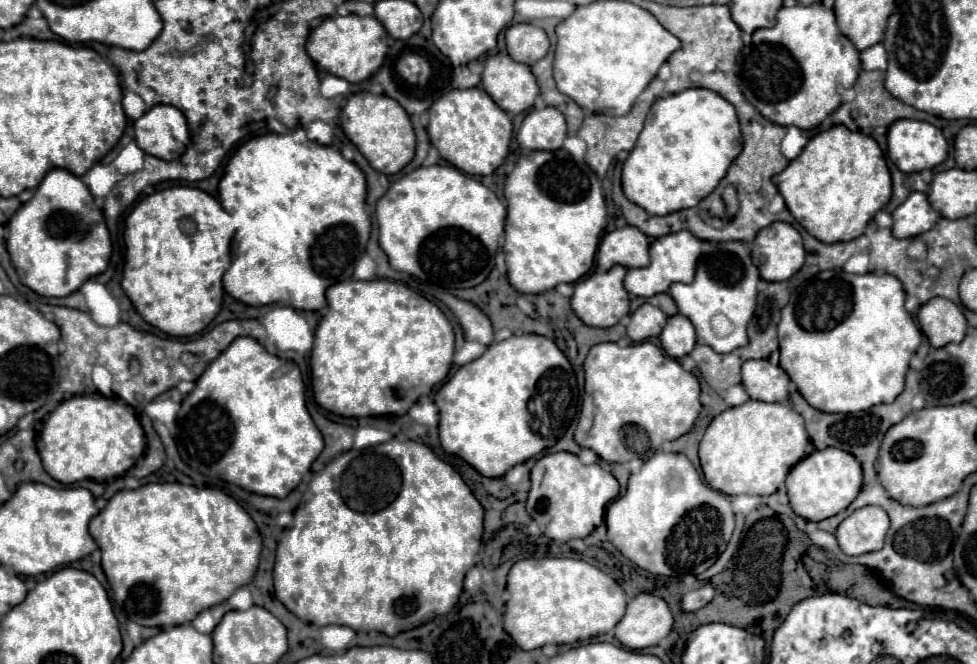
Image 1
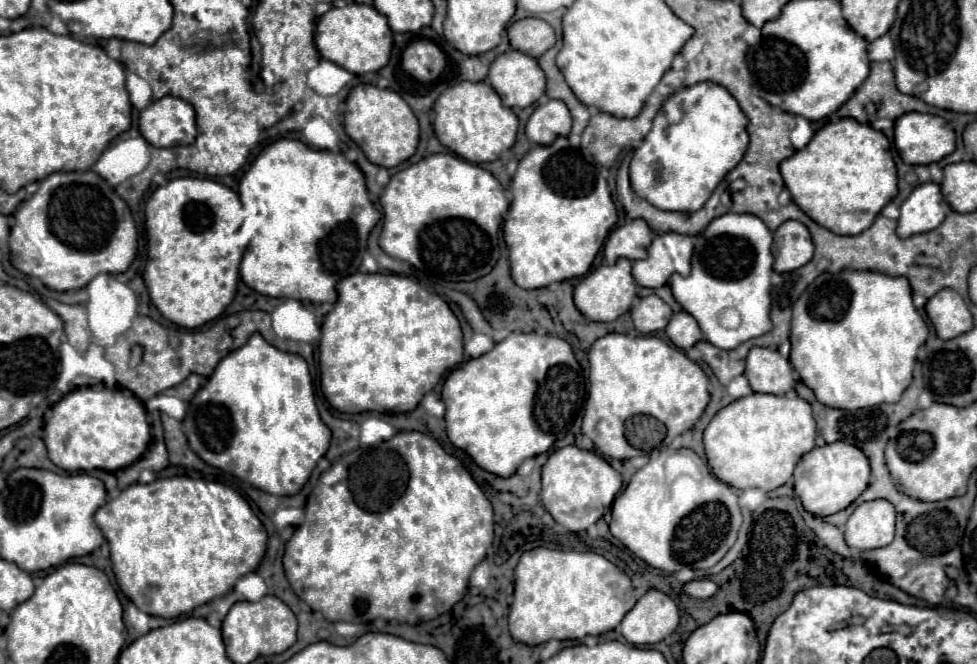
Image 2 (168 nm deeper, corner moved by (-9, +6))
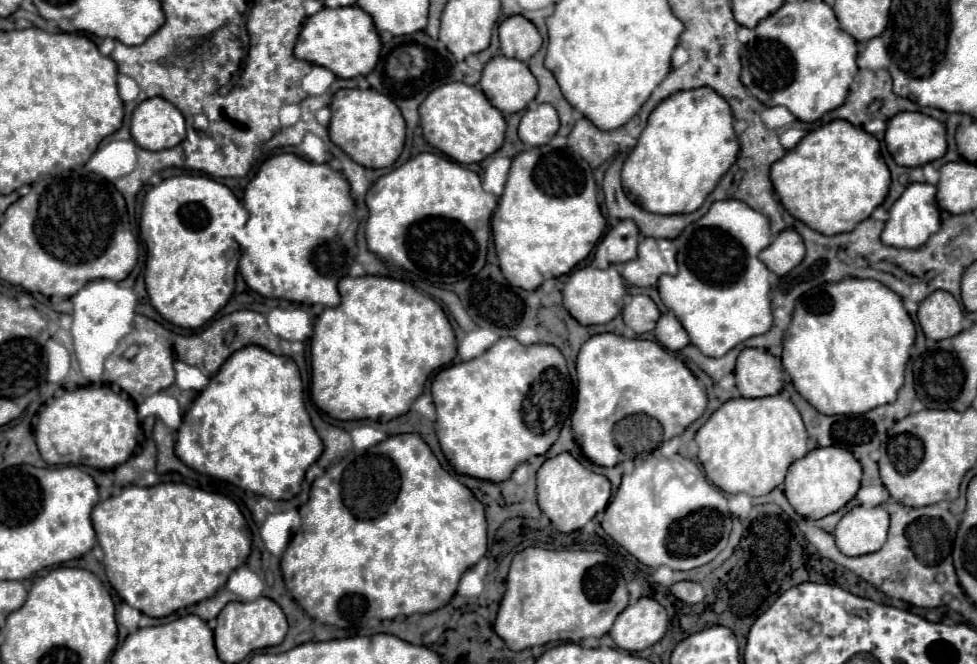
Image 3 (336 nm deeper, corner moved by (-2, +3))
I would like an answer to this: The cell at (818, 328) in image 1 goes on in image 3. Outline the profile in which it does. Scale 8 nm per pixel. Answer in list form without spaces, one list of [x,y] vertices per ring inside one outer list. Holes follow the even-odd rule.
[[[845,278],[813,288],[797,300],[784,336],[783,368],[791,376],[795,390],[821,414],[865,414],[877,406],[895,402],[903,386],[903,372],[913,342],[913,320],[893,290],[877,280]]]

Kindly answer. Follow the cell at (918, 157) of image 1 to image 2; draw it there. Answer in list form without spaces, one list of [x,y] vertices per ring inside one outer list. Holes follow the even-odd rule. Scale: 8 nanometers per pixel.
[[[906,113],[896,119],[894,145],[908,165],[930,165],[954,151],[954,129],[938,115]]]

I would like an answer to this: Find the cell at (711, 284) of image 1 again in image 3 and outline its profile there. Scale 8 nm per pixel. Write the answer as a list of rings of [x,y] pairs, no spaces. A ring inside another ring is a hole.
[[[723,200],[723,202],[715,202],[709,212],[693,222],[691,226],[687,226],[677,238],[675,238],[675,244],[679,248],[677,252],[677,264],[679,264],[679,272],[677,276],[661,276],[659,278],[659,294],[661,294],[661,300],[663,304],[679,318],[679,322],[683,324],[683,328],[687,328],[687,334],[691,338],[691,344],[697,346],[705,356],[711,356],[711,358],[719,358],[719,356],[725,356],[731,348],[735,348],[739,342],[745,342],[747,338],[753,338],[753,336],[759,336],[759,334],[765,334],[769,328],[771,328],[771,322],[773,322],[773,316],[771,316],[771,302],[769,302],[769,270],[767,266],[759,260],[759,252],[763,248],[767,248],[771,244],[771,234],[769,234],[769,220],[755,212],[753,208],[749,208],[745,202],[739,202],[739,200]]]

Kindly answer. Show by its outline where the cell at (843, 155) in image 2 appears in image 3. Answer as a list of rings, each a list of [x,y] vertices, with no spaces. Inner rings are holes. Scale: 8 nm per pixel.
[[[833,120],[811,130],[793,150],[771,166],[771,182],[781,204],[809,228],[833,236],[851,232],[885,200],[891,174],[875,136],[847,120]]]

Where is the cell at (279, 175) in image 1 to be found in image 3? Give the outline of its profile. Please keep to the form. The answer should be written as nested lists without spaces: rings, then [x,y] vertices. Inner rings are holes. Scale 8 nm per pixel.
[[[283,152],[259,166],[239,202],[247,210],[249,219],[247,216],[247,222],[239,222],[237,228],[231,228],[231,236],[239,243],[239,251],[247,248],[239,260],[239,272],[247,286],[265,298],[281,298],[309,306],[337,306],[337,282],[347,276],[349,266],[355,260],[355,232],[359,226],[359,220],[355,218],[355,202],[345,176],[329,164],[311,164],[297,154]]]

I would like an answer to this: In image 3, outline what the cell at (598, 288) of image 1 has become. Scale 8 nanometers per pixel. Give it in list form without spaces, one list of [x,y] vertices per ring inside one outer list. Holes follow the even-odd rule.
[[[611,264],[605,270],[599,270],[593,266],[579,268],[569,276],[569,280],[563,288],[563,306],[583,326],[611,322],[621,312],[623,298],[625,298],[625,282],[615,264]]]

